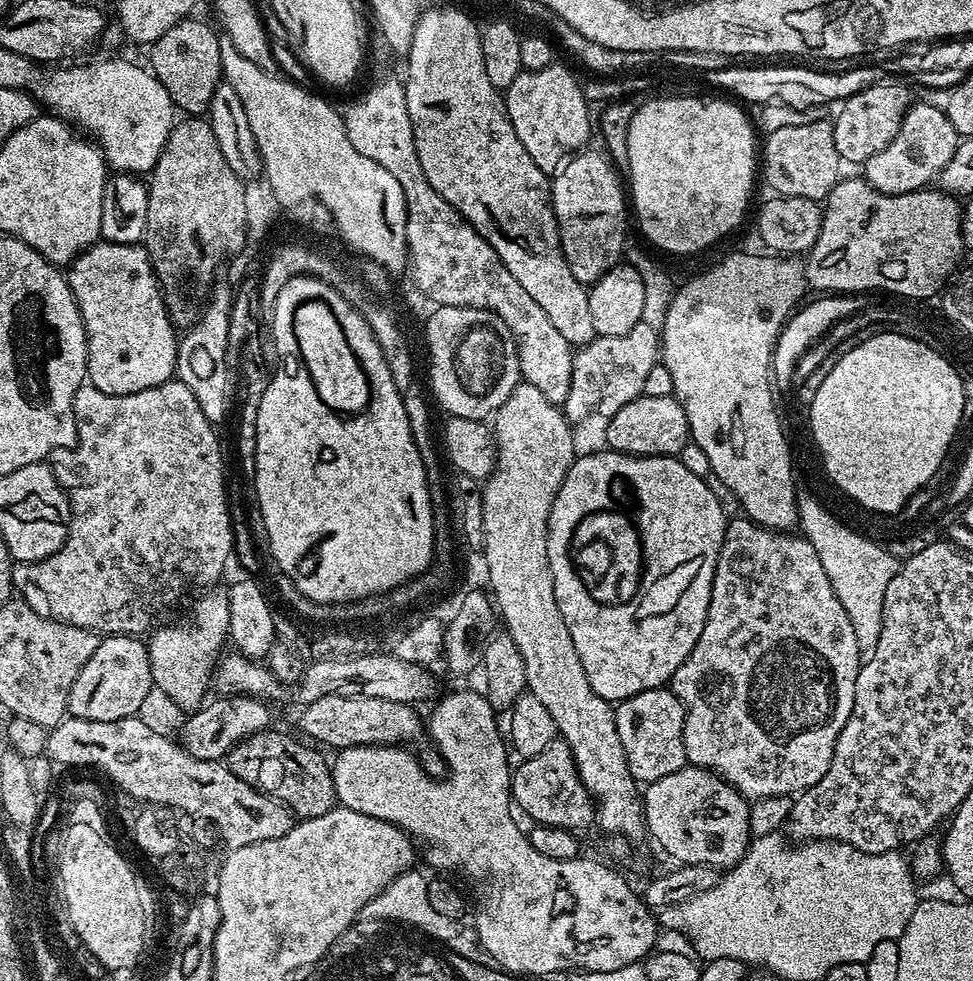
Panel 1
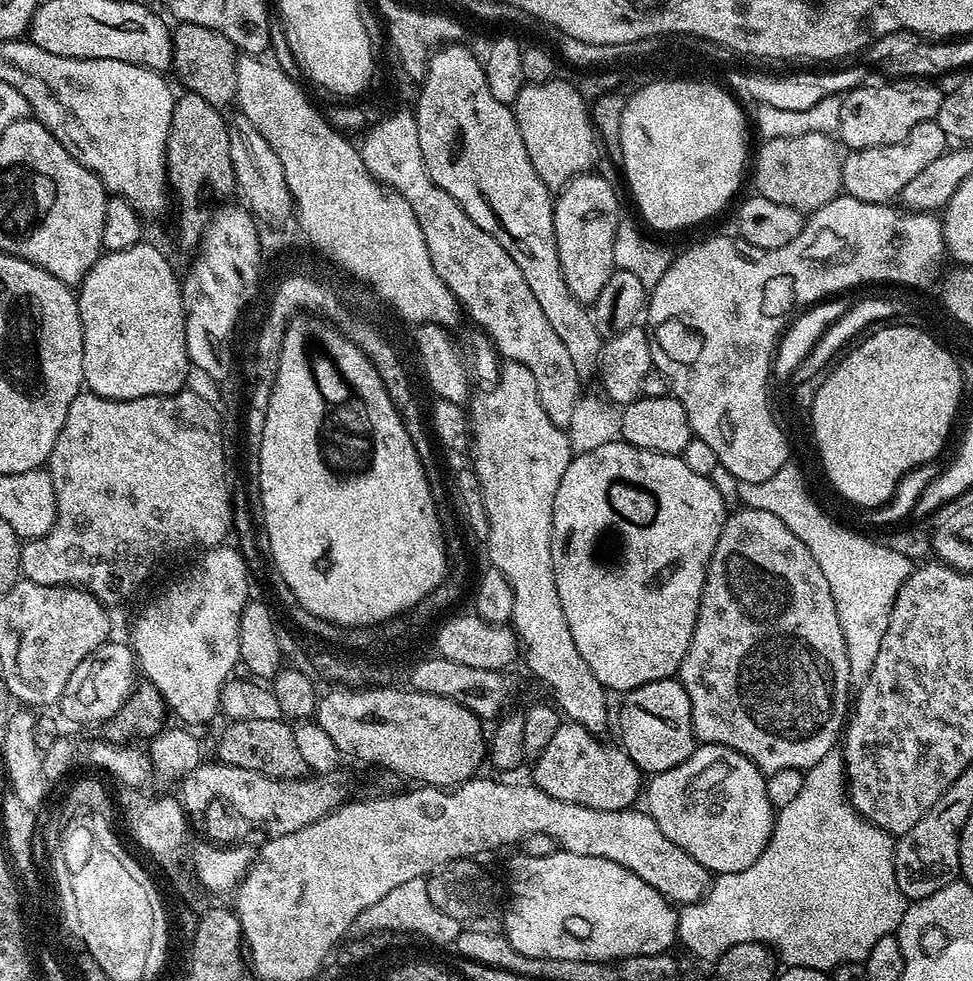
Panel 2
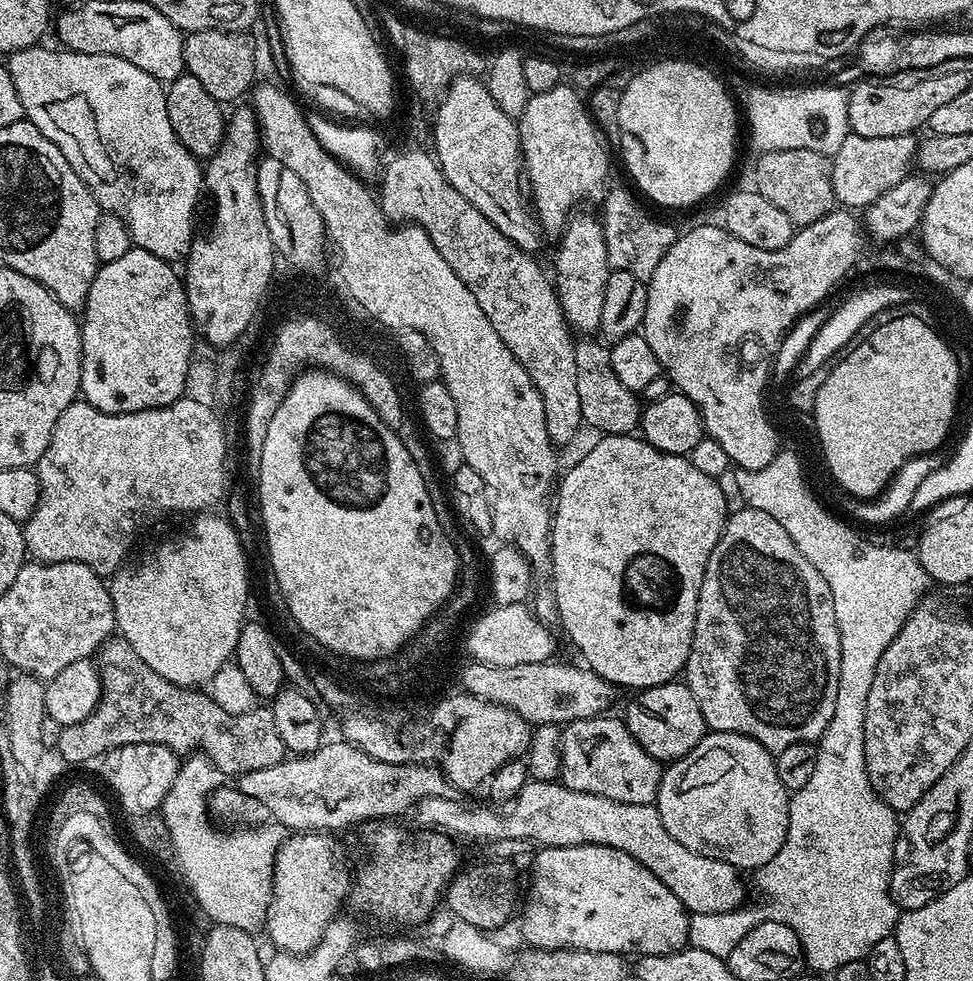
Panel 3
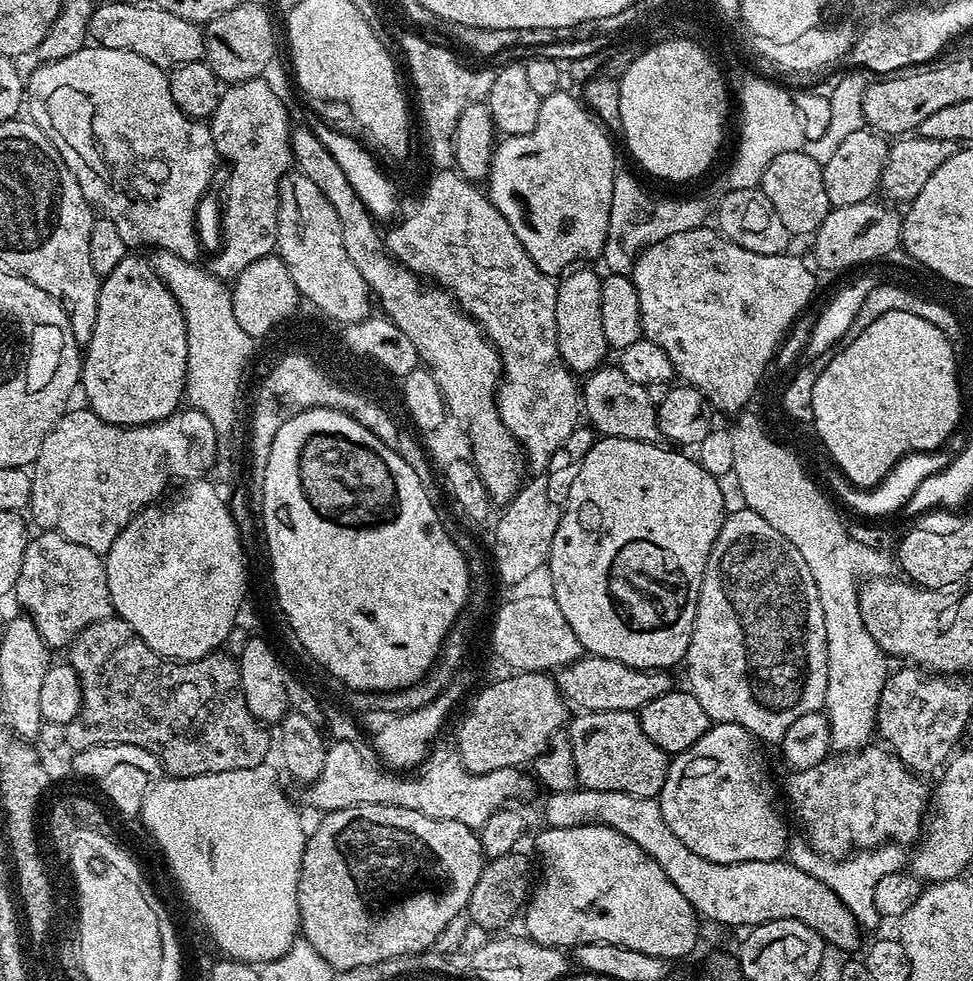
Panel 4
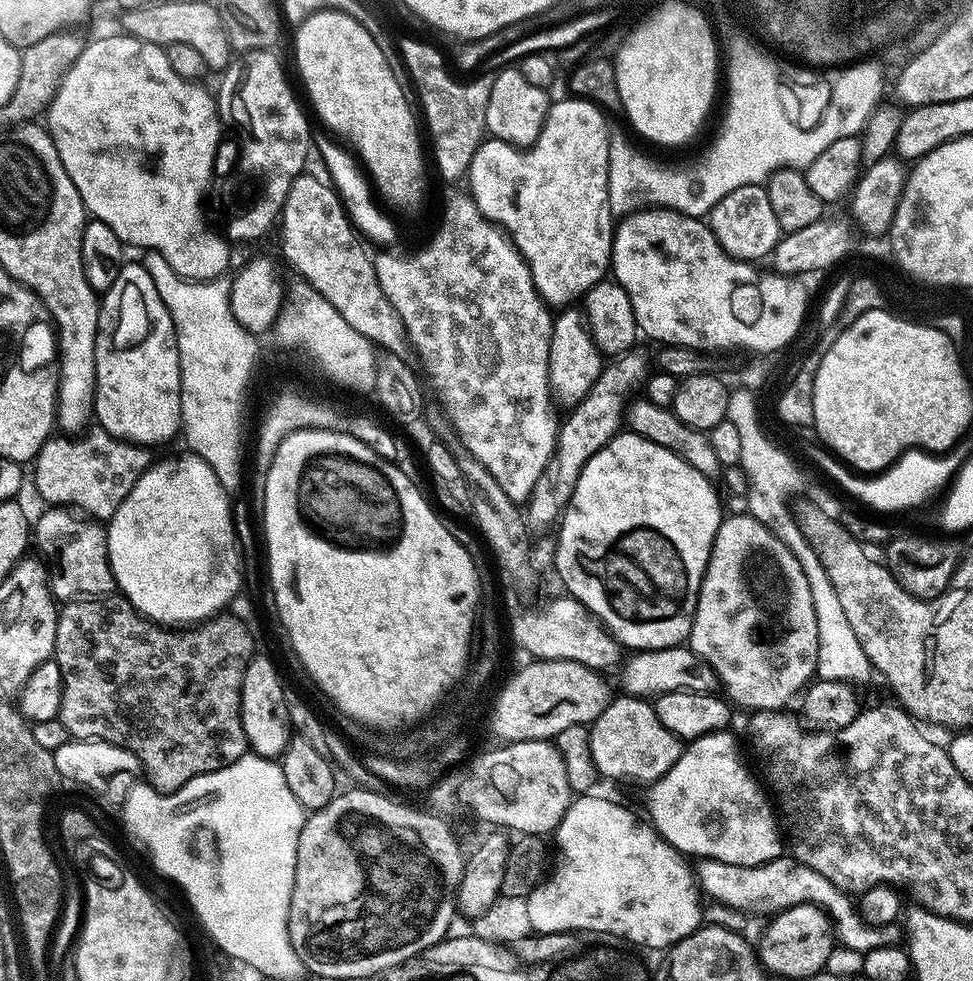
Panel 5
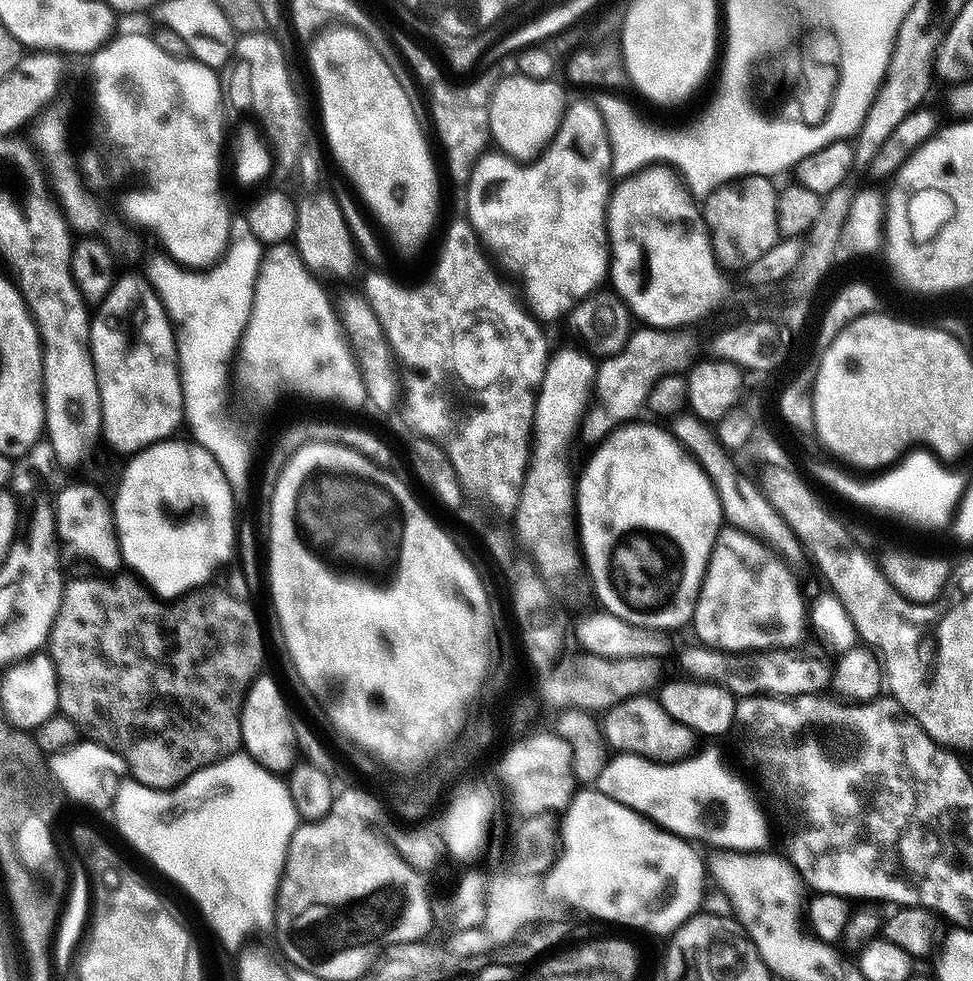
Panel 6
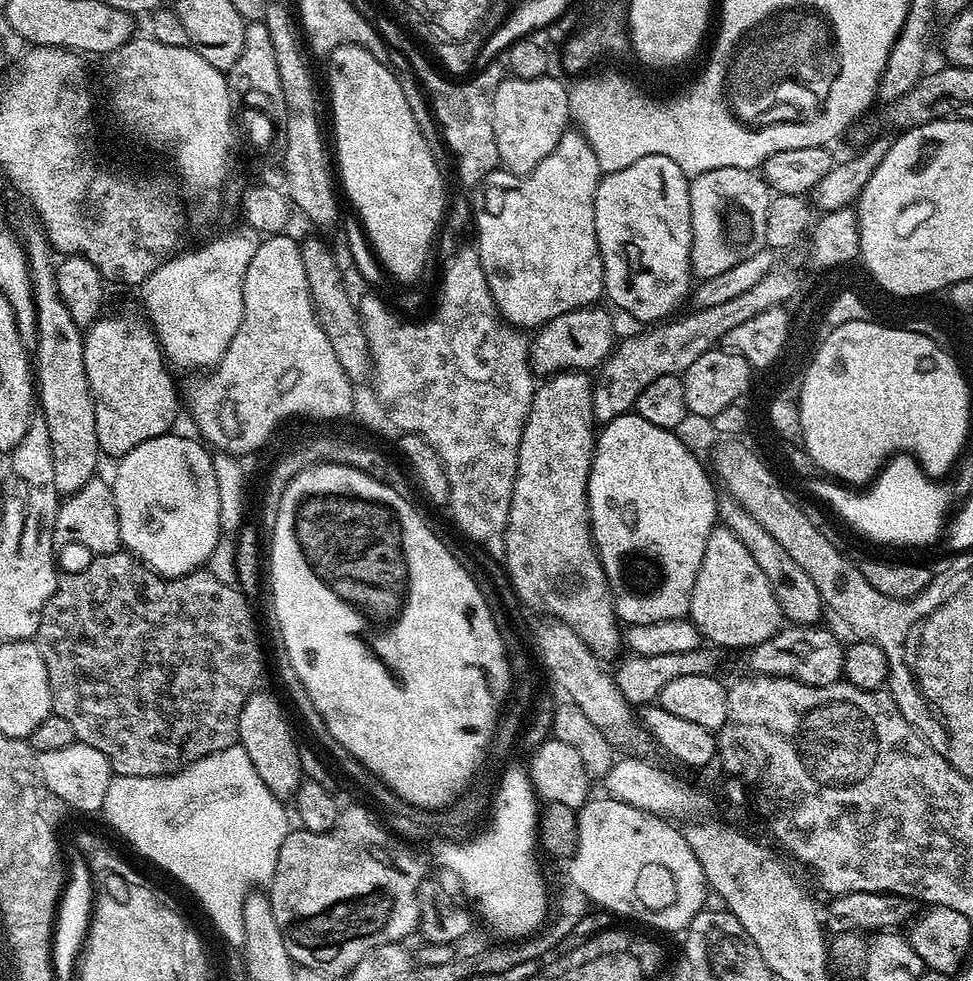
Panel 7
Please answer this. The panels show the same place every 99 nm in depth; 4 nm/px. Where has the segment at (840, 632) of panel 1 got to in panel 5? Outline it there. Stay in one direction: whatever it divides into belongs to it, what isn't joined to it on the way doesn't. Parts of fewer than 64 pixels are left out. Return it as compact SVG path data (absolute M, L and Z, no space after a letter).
M750 514L743 515L725 515L718 526L696 599L690 647L700 662L712 667L724 687L723 695L733 705L745 708L748 714L775 713L787 709L787 704L797 695L796 700L817 675L818 621L810 585L802 567L798 566L798 558L762 522Z

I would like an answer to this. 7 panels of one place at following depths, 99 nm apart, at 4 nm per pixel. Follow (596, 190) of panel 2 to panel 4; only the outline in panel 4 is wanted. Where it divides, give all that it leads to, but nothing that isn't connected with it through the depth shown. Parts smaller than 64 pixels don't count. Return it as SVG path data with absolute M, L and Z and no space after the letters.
M573 267L559 277L556 286L554 322L558 334L558 352L573 374L595 372L605 363L604 355L610 352L602 327L602 276L588 268L591 267Z

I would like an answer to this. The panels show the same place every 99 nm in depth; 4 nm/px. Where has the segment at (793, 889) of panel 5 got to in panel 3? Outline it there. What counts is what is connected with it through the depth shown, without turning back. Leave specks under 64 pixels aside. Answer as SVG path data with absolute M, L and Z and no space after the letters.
M529 779L527 784L518 790L513 800L503 801L499 806L484 804L463 804L460 798L435 796L426 798L414 809L414 817L421 829L443 832L457 842L469 840L472 844L496 844L499 840L533 840L536 846L545 848L561 848L562 846L582 846L583 844L597 844L598 846L610 846L614 850L622 850L630 854L658 882L662 882L674 893L674 898L682 902L692 914L726 914L741 907L745 903L744 880L741 869L733 864L727 864L714 858L706 858L694 850L686 850L666 826L662 826L662 818L658 814L655 804L631 804L630 802L614 802L614 798L602 798L598 794L586 794L578 790L570 790L563 782L551 780Z

